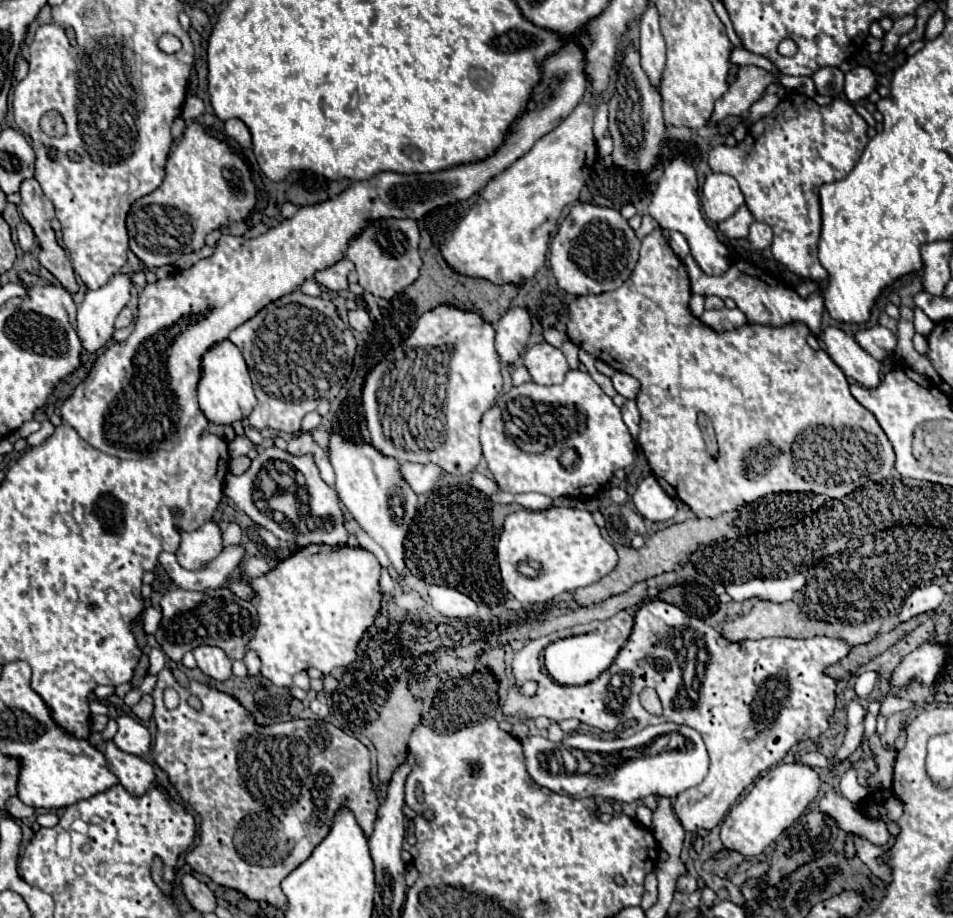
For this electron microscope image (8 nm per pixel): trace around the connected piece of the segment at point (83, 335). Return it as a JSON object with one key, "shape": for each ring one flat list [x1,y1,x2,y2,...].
{"shape":[[124,273,114,275,102,289,86,291,84,301,78,305,78,317,76,317,76,333,80,337,86,355,94,355,102,347,106,347,106,343,114,335,114,319,126,307,128,301,130,301,130,277]]}

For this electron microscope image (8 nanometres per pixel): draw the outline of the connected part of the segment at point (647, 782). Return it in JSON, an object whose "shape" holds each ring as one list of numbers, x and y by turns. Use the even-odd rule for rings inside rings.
{"shape":[[662,723,662,725,652,725,628,739,600,739,590,733,572,733,566,735,562,741,554,743,548,737,526,737,522,739,524,747,524,757,526,757,526,769,530,779,538,787,546,787,554,793,564,793,570,797,596,797,602,795,608,801,618,801,618,803,632,803,640,801,646,795,666,795,666,797,676,797,678,793,698,785,706,773,708,773,708,751,706,745,700,737,698,731,686,727,686,725,676,725,676,723],[674,733,680,733,682,737,674,737],[672,739,682,739,682,747,678,749,664,749,670,747,668,741],[564,749,580,749,582,753,600,753,610,757,608,767,600,767,598,771,586,771,578,773,578,769,564,767,562,765,562,751]]}

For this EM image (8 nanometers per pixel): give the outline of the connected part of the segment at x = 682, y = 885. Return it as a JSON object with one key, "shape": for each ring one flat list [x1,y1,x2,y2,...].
{"shape":[[682,875,678,879,678,891,682,891,682,893,694,893,694,891,698,891,696,879,690,877,690,875]]}

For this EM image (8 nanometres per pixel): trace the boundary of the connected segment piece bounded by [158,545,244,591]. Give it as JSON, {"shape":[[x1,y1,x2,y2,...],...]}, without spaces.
{"shape":[[242,545,224,547,222,553,210,561,210,565,198,569,198,571,186,571,178,565,174,553,160,553,158,561,168,573,168,577,176,583,176,587,186,591,206,591,206,589,218,589,228,581,228,577,238,569,240,561,244,557]]}

